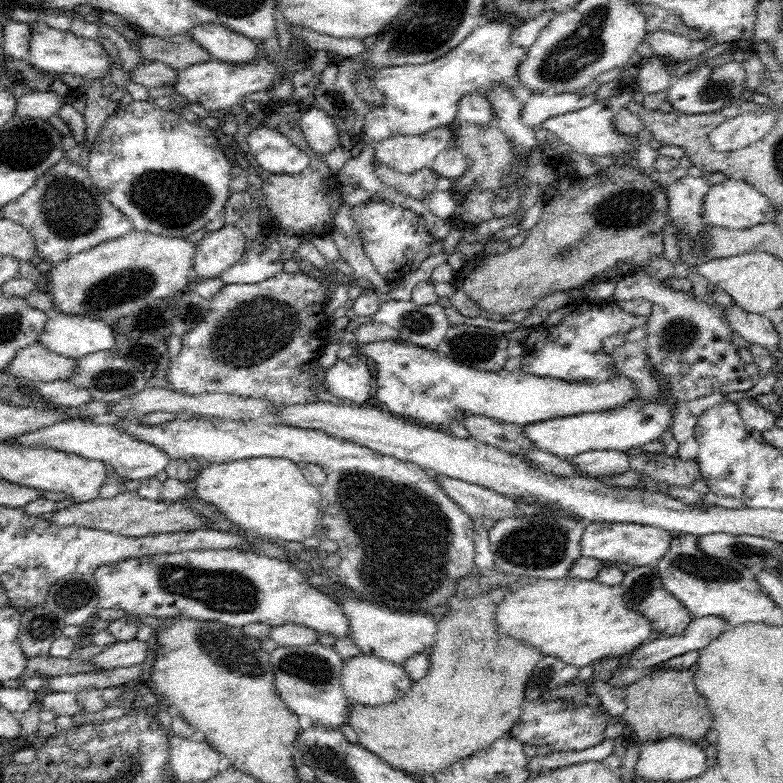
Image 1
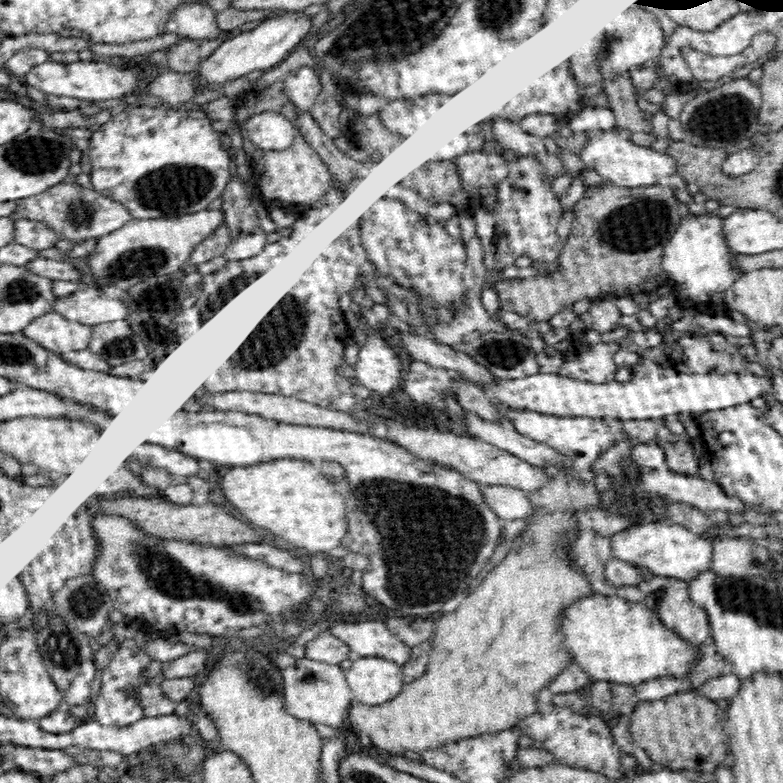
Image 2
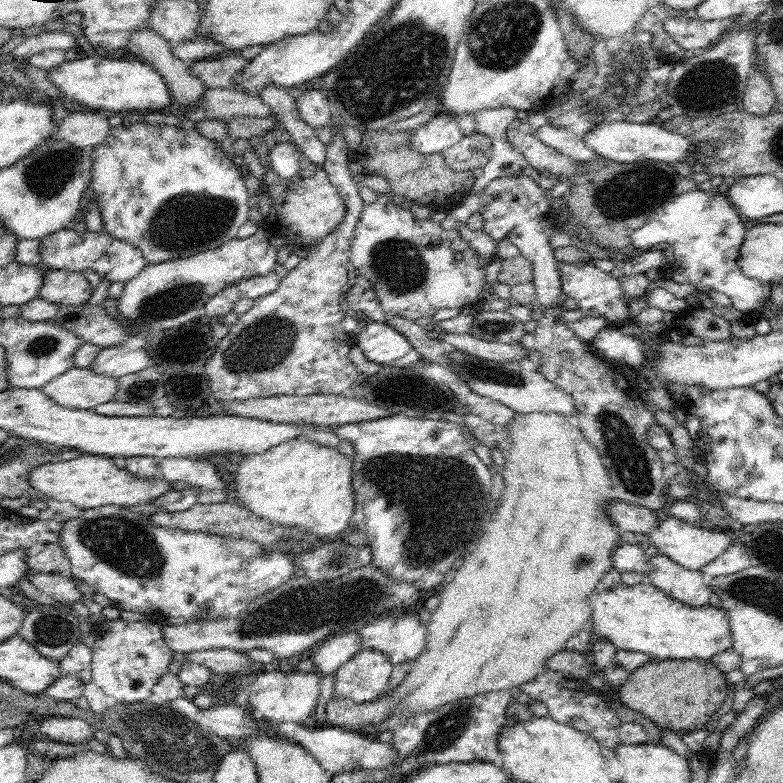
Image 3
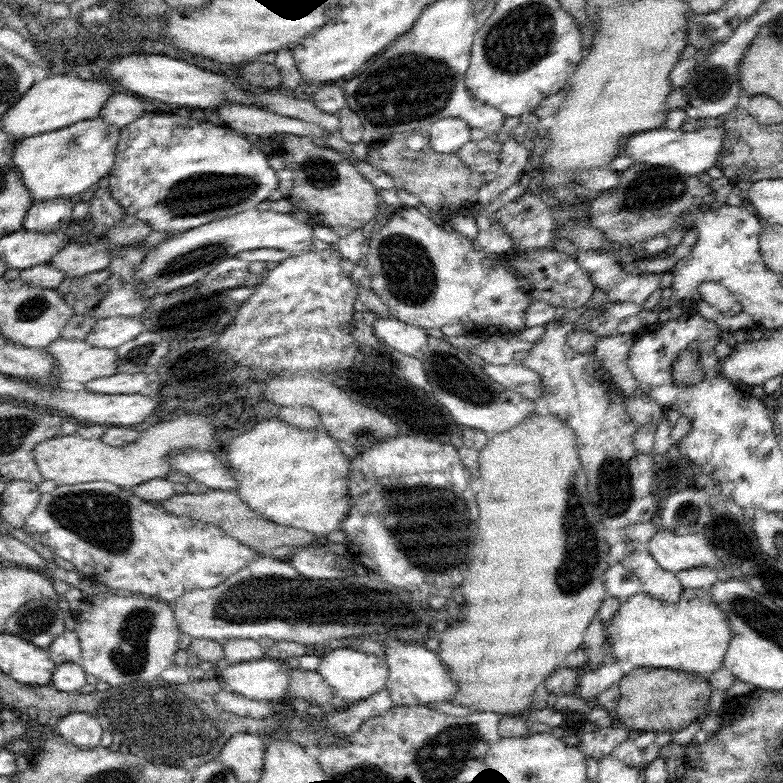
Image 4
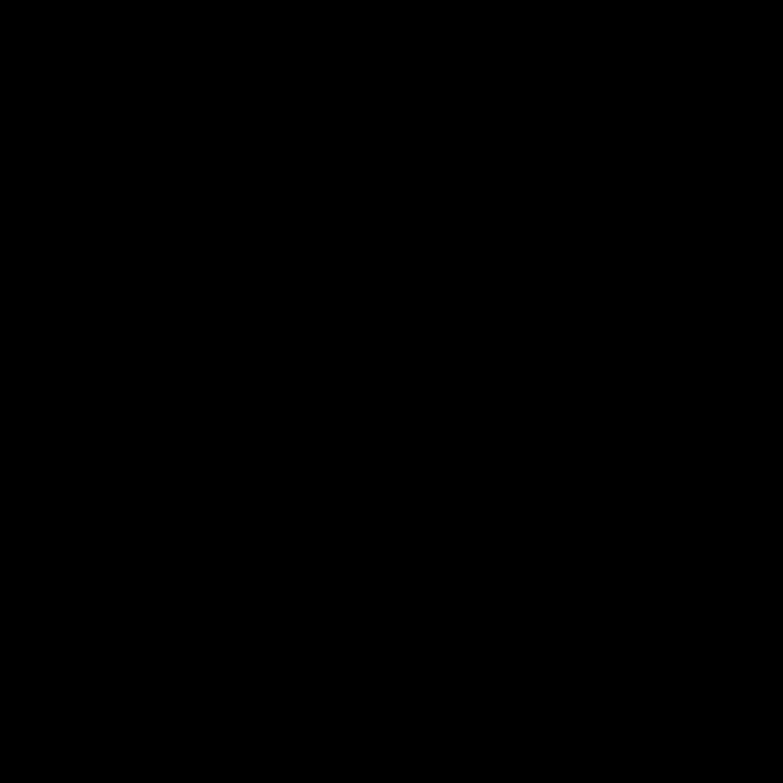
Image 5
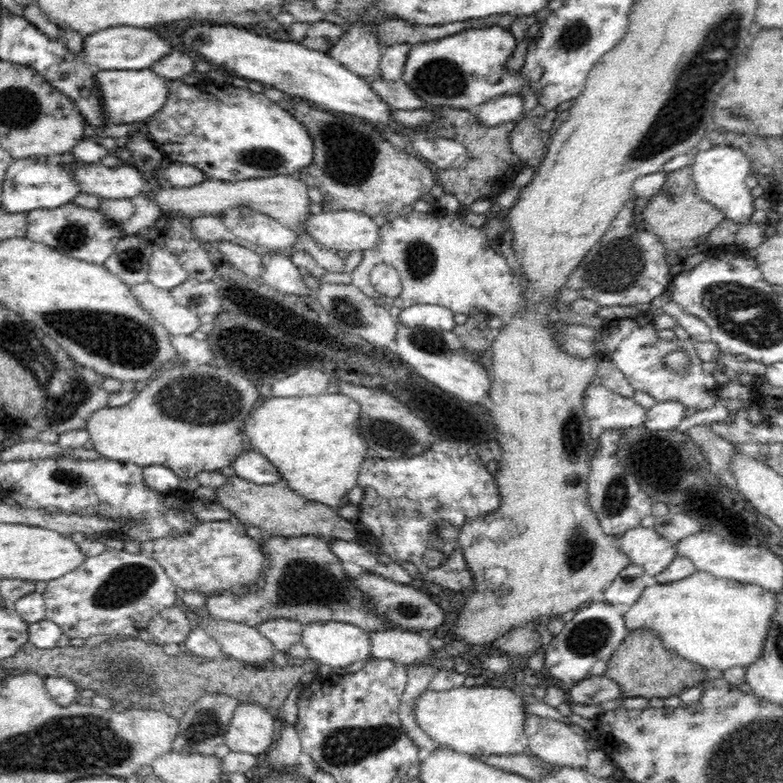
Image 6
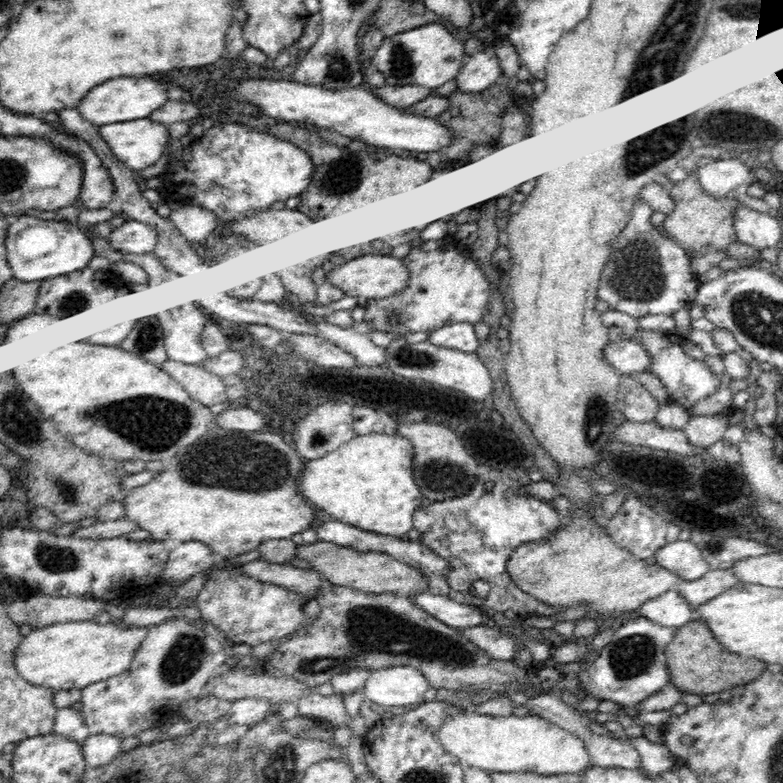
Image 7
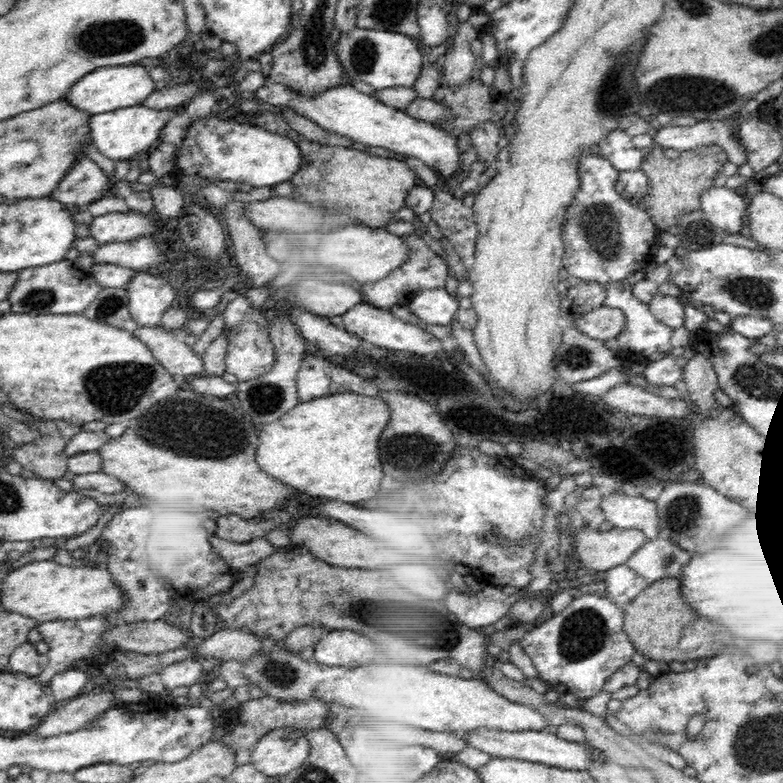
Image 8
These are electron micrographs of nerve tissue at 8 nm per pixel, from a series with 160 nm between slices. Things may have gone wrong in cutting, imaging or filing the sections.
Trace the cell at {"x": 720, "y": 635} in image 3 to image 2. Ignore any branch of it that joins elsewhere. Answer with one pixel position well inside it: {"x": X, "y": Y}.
{"x": 617, "y": 642}

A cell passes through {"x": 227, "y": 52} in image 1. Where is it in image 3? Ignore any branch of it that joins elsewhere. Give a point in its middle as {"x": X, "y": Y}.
{"x": 176, "y": 19}

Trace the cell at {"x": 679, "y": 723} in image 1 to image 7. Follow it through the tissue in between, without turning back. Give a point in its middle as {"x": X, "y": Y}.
{"x": 698, "y": 665}

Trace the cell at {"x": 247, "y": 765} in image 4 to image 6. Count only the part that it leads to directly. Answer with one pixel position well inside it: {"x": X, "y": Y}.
{"x": 253, "y": 729}

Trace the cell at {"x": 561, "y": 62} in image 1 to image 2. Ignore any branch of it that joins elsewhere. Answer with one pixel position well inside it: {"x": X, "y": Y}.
{"x": 607, "y": 37}

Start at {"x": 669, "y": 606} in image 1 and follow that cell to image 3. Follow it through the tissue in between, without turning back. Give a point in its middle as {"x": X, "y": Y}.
{"x": 689, "y": 587}

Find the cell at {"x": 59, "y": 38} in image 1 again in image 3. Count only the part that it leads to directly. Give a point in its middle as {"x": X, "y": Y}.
{"x": 124, "y": 84}

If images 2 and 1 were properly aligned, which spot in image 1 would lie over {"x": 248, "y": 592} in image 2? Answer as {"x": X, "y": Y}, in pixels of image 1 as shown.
{"x": 230, "y": 580}

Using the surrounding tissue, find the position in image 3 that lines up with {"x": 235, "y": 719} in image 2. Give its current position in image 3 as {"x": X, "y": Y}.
{"x": 228, "y": 718}

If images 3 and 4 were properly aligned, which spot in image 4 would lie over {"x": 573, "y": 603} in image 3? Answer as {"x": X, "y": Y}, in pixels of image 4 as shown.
{"x": 563, "y": 627}

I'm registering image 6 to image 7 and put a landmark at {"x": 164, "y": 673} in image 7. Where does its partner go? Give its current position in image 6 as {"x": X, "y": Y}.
{"x": 119, "y": 584}

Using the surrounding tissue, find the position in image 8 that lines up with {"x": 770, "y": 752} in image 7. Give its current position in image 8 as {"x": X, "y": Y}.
{"x": 725, "y": 729}

